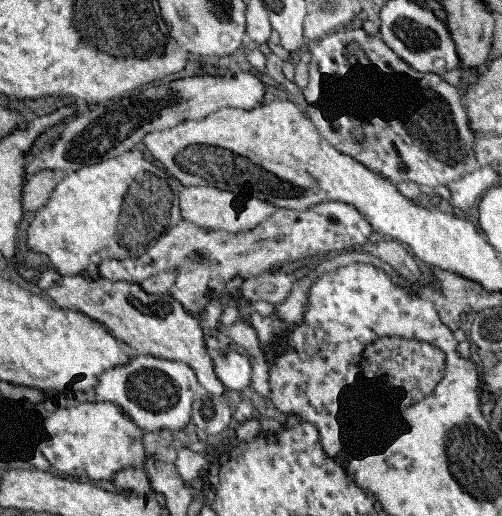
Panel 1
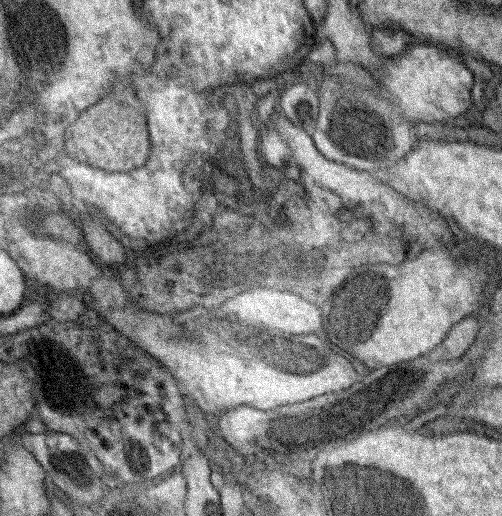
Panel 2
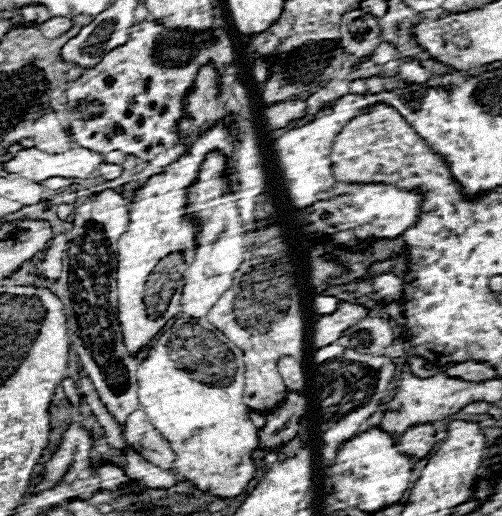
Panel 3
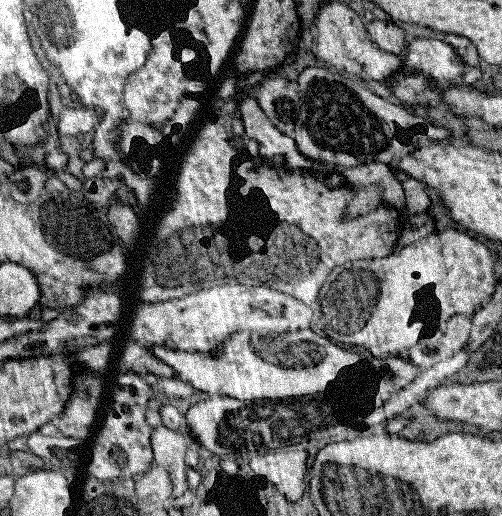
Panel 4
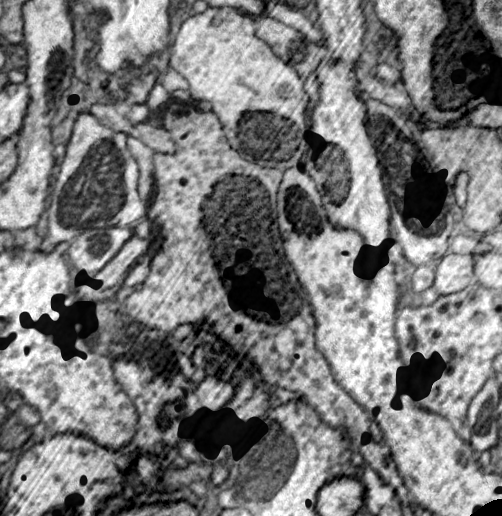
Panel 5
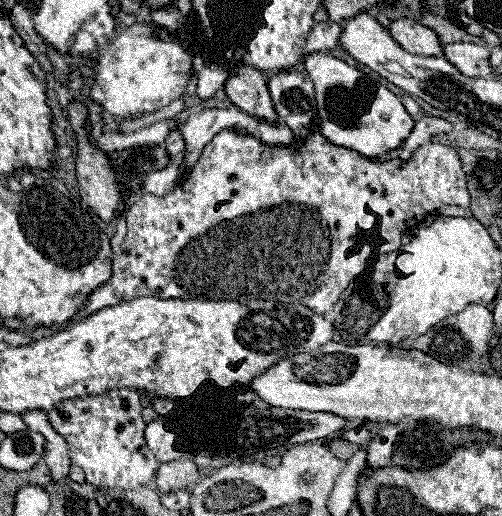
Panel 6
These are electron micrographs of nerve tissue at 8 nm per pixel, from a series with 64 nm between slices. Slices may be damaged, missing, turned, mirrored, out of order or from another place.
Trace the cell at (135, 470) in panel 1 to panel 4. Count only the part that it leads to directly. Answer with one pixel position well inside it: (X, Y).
(389, 36)

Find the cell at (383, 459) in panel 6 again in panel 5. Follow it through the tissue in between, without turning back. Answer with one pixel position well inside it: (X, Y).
(385, 72)

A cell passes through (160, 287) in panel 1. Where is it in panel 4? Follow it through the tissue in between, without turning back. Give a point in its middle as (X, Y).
(370, 197)

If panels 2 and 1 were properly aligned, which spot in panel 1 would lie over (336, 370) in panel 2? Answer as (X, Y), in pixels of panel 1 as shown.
(159, 151)

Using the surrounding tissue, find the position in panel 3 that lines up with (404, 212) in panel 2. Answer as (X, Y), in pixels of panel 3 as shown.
(293, 413)

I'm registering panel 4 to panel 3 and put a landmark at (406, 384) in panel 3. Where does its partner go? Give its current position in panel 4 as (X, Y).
(325, 58)

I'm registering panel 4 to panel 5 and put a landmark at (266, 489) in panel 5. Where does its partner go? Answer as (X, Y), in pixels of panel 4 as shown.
(48, 225)

